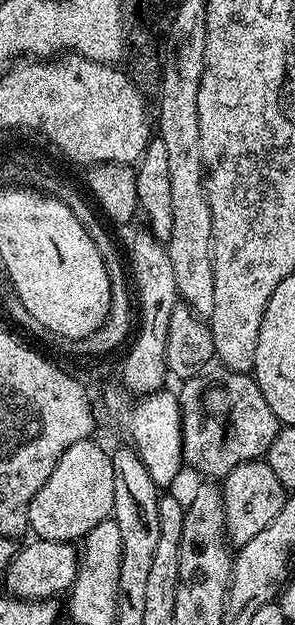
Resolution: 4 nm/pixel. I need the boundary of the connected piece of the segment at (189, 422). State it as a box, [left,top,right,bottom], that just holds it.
[179,371,279,478]

